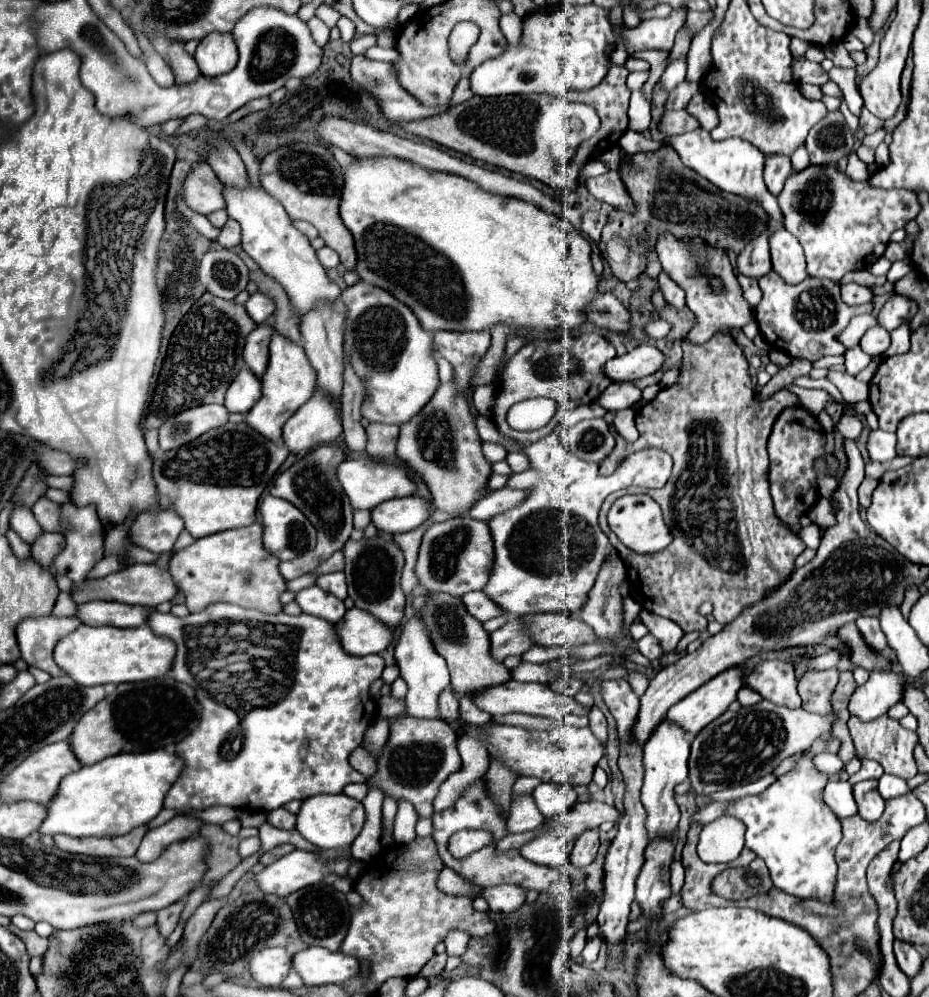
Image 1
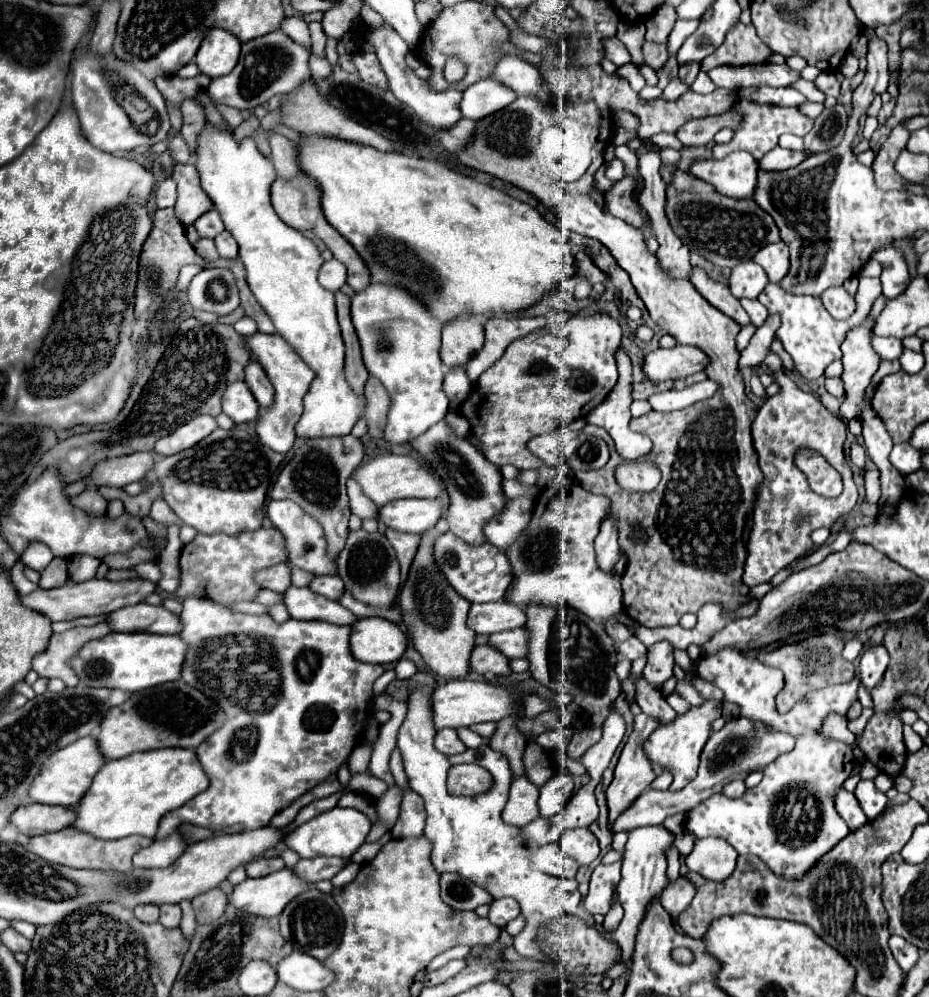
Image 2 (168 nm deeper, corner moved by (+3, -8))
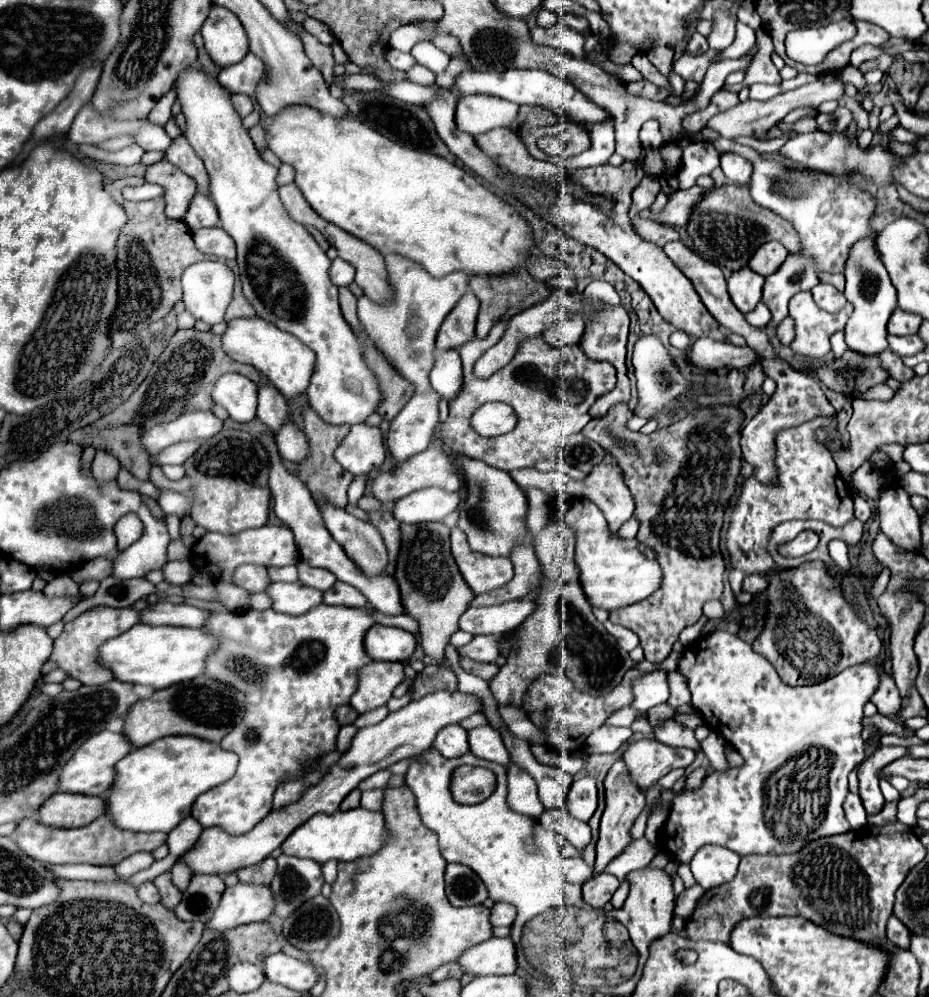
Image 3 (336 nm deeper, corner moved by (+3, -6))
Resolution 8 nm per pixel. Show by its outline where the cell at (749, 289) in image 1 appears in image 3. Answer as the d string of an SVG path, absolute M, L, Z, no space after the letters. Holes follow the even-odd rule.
M760 302L752 312L746 314L746 320L756 328L764 328L768 324L768 320L770 320L770 310Z

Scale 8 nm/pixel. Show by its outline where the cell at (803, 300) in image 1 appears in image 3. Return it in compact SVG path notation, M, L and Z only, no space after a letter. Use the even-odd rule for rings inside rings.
M800 292L790 300L790 316L794 318L796 336L790 344L792 352L808 364L818 364L830 354L830 336L840 332L852 314L852 304L840 312L828 314L816 306L810 292Z

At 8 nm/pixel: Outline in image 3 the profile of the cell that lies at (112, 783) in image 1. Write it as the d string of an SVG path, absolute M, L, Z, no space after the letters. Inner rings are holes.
M168 736L144 748L134 748L116 764L116 778L104 798L106 814L112 816L116 828L168 834L182 818L190 816L196 796L234 776L236 764L236 754L194 736Z

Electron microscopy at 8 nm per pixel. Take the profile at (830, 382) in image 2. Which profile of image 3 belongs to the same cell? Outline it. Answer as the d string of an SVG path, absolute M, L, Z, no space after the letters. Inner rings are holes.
M877 385L870 388L865 393L855 392L854 398L864 399L878 399L878 400L890 400L893 398L895 391L887 385Z

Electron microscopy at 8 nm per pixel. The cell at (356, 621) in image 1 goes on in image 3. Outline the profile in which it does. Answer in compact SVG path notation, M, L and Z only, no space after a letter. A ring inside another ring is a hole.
M374 624L364 638L364 648L372 660L382 662L404 662L412 656L416 648L416 638L412 644L410 632L402 628L390 628L382 624Z

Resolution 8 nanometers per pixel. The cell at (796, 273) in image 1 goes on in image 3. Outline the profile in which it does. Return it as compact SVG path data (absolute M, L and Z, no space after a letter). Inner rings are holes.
M772 240L772 242L762 244L754 252L754 256L750 260L752 264L748 262L748 266L752 266L752 270L762 276L770 276L772 272L776 272L776 268L780 268L780 264L786 260L786 256L788 256L788 250L778 240Z

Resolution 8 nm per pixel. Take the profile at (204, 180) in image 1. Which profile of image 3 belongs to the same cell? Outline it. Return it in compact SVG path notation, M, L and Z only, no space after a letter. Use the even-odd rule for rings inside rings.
M160 160L148 166L146 182L154 182L166 188L166 194L164 194L166 216L182 220L184 212L188 210L188 204L192 202L192 196L196 194L196 180L180 172L180 168L176 168L168 160Z

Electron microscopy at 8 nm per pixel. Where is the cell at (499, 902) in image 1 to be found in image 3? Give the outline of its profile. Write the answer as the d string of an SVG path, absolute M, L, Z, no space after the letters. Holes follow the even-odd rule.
M496 902L490 910L490 922L492 926L512 926L516 920L516 908L506 902Z

